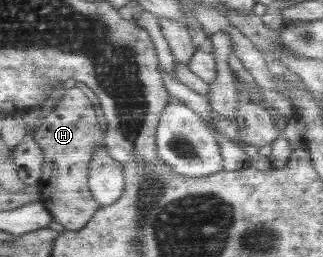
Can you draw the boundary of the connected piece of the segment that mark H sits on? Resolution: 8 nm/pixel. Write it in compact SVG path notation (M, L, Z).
M79 87L66 90L33 135L44 151L39 201L51 212L54 220L66 231L80 230L101 204L92 196L88 186L89 164L93 152L104 142L104 130L97 119L93 103Z

